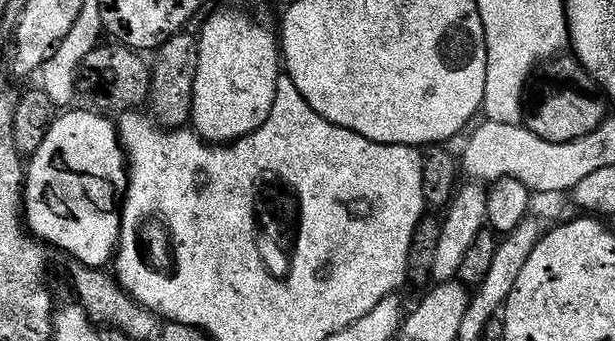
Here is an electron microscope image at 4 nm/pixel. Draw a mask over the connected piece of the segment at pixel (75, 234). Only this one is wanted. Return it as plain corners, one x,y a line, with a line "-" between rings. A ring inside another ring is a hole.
77,108
56,116
45,143
30,157
22,210
28,230
40,241
64,249
80,265
101,269
119,247
121,206
127,195
127,154
110,116

